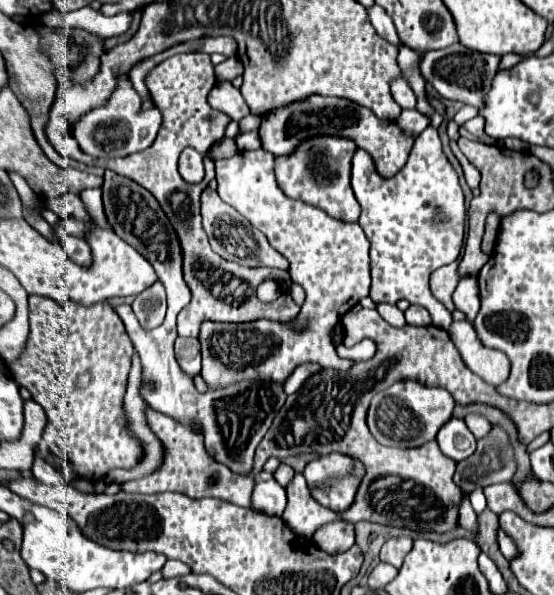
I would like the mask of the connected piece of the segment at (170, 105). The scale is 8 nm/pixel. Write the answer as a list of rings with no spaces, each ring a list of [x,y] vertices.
[[[200,52],[176,54],[164,60],[160,66],[156,66],[146,78],[146,84],[154,98],[154,104],[158,106],[158,110],[162,110],[162,118],[164,118],[162,130],[158,132],[150,150],[134,152],[126,158],[96,160],[94,164],[102,168],[110,168],[122,176],[128,176],[140,186],[144,186],[146,190],[150,190],[154,198],[160,202],[162,210],[166,210],[166,216],[170,218],[174,230],[178,232],[178,238],[184,250],[184,278],[192,290],[190,304],[182,308],[182,312],[178,314],[178,334],[196,338],[198,324],[204,318],[218,320],[218,322],[252,322],[258,318],[292,320],[300,312],[300,306],[294,304],[294,300],[274,300],[266,304],[266,302],[260,302],[256,296],[256,290],[262,282],[276,280],[284,284],[286,276],[278,274],[272,268],[246,268],[246,266],[238,266],[236,262],[228,262],[216,252],[212,252],[208,244],[206,232],[202,230],[202,218],[200,218],[200,192],[214,178],[214,162],[206,158],[206,176],[198,184],[188,184],[178,172],[178,160],[182,148],[190,146],[190,148],[196,148],[202,156],[206,156],[210,146],[224,136],[224,130],[232,120],[228,114],[214,110],[206,102],[208,92],[216,84],[210,56]]]

